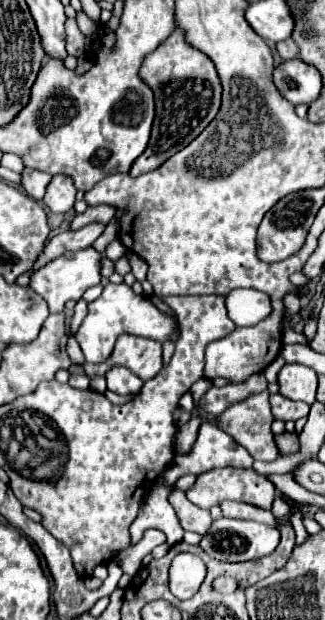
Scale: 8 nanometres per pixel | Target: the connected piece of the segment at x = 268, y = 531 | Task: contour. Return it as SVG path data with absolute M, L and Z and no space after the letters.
M218 518L212 522L210 530L202 536L200 548L214 560L222 562L246 562L256 560L270 554L280 542L280 532L274 526L252 522L252 520L234 520L234 518Z

